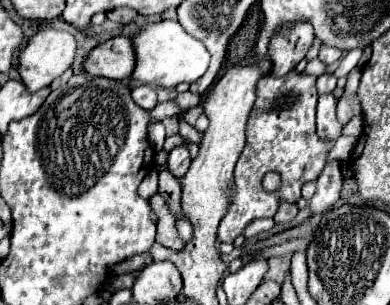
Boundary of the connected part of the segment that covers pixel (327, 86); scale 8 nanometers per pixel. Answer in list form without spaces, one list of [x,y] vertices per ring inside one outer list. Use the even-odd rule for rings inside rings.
[[[326,74],[318,78],[318,94],[330,94],[336,88],[336,76]]]

